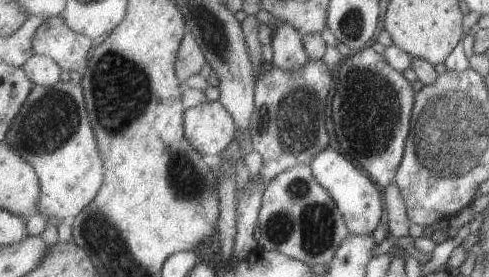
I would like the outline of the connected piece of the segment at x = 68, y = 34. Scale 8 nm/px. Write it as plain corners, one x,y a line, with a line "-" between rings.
54,16
38,29
34,37
36,54
54,57
62,69
80,71
89,67
94,38
74,31
66,16

